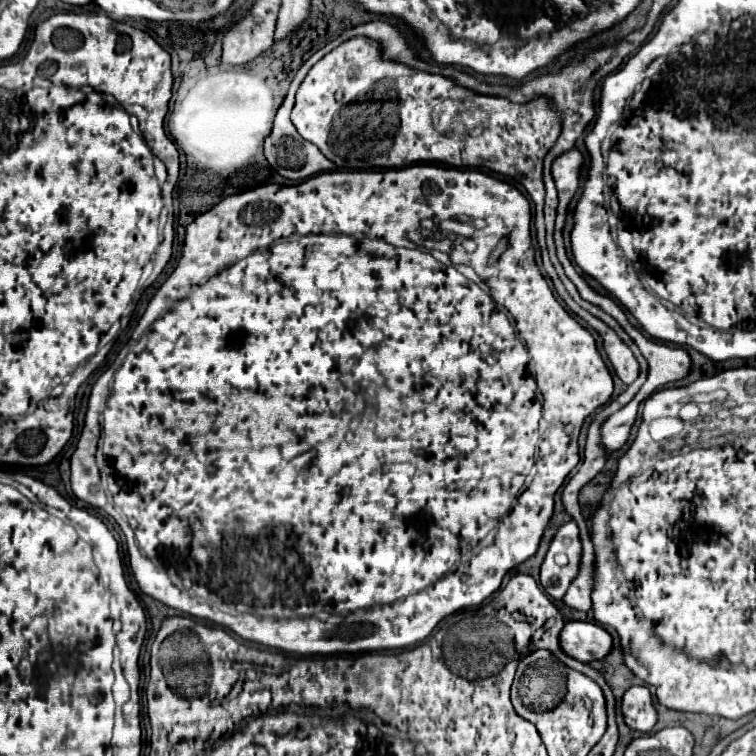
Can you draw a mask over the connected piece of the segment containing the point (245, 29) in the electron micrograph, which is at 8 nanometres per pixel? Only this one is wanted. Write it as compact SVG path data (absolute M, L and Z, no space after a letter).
M244 17L226 33L222 41L222 61L230 65L244 65L262 55L274 43L274 25L274 21L272 25L266 25Z

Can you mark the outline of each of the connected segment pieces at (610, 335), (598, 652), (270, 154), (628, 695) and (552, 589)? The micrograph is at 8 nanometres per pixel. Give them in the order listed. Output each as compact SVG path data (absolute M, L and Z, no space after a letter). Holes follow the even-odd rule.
M546 261L546 263L544 263L544 269L546 269L548 277L552 279L552 283L554 283L558 295L566 301L566 305L568 305L576 315L580 315L582 319L586 319L586 321L602 335L602 339L604 339L604 351L606 351L606 355L608 355L608 359L610 359L610 363L612 363L616 375L618 375L626 385L634 383L636 377L638 377L638 373L640 373L640 365L638 365L634 353L630 351L630 347L628 347L628 345L616 335L616 331L610 329L604 321L596 319L594 315L590 315L588 311L584 311L580 305L574 303L574 299L568 295L568 291L566 291L564 285L562 285L562 281L558 279L558 275L556 275L556 271L554 271L554 267L552 267L552 263Z
M570 621L560 633L560 645L570 657L592 663L604 659L612 651L612 635L602 625Z
M278 113L276 115L276 121L274 121L274 129L272 133L266 137L266 143L264 143L264 155L268 159L268 163L286 179L290 181L302 181L302 179L308 179L316 173L322 173L322 171L332 171L336 169L336 165L332 161L328 161L316 145L312 145L310 141L302 139L292 121L290 121L290 113ZM286 167L286 169L284 169Z
M634 685L624 693L622 715L630 729L642 733L648 733L656 725L658 713L652 705L652 693L646 685Z
M568 521L554 535L540 571L540 583L552 599L562 599L566 595L570 581L574 581L578 575L580 557L582 543L578 525L574 521Z

